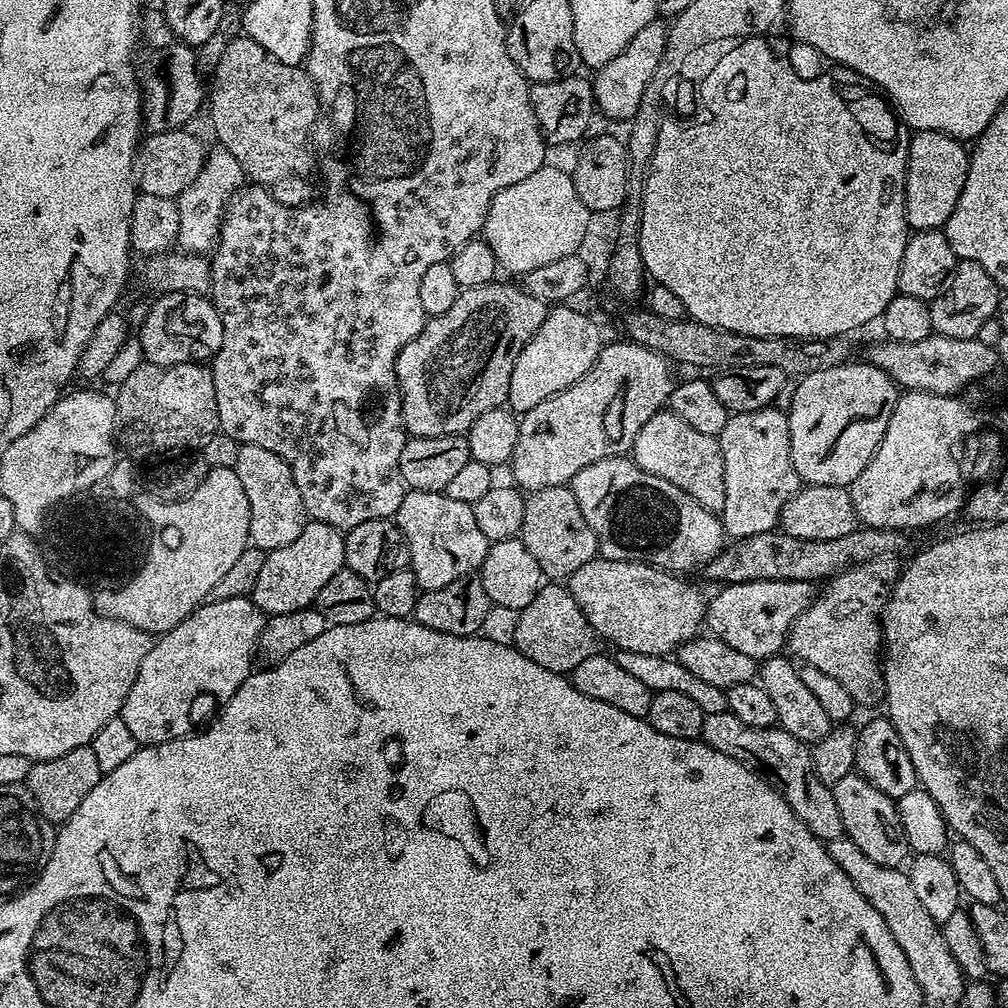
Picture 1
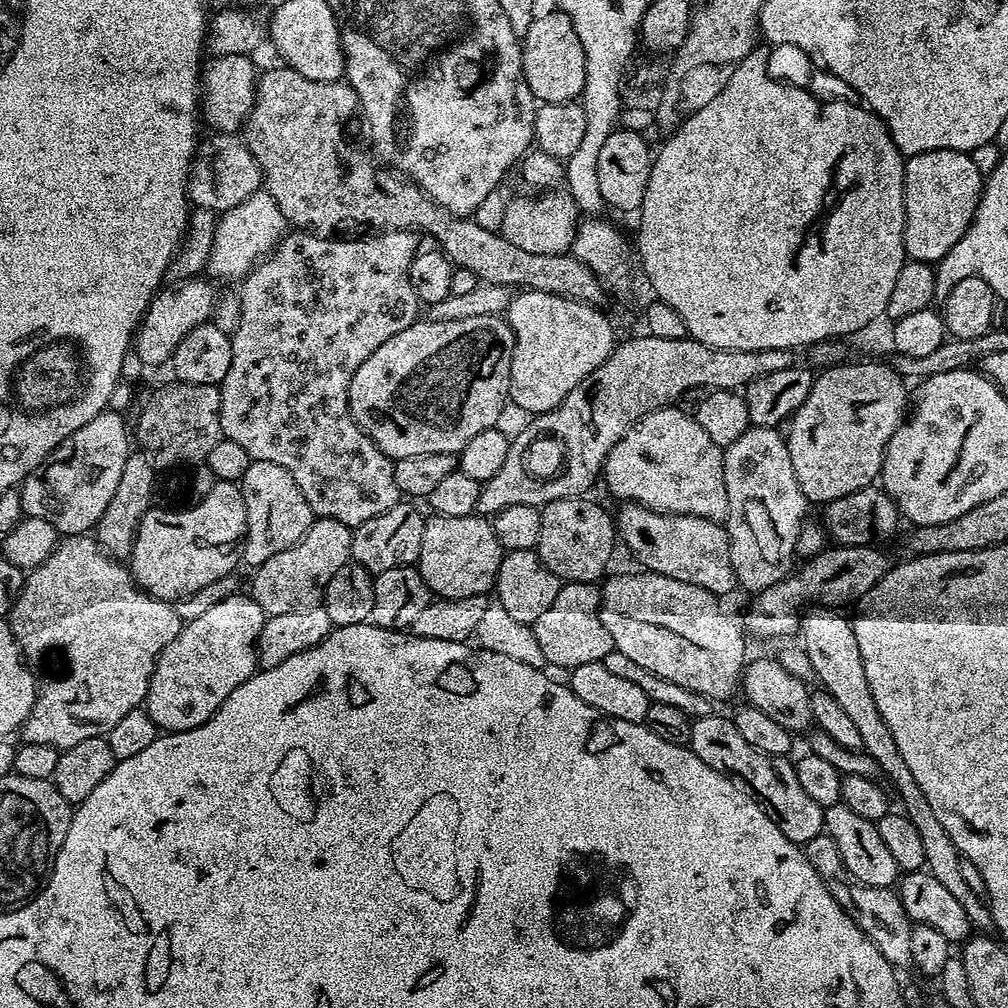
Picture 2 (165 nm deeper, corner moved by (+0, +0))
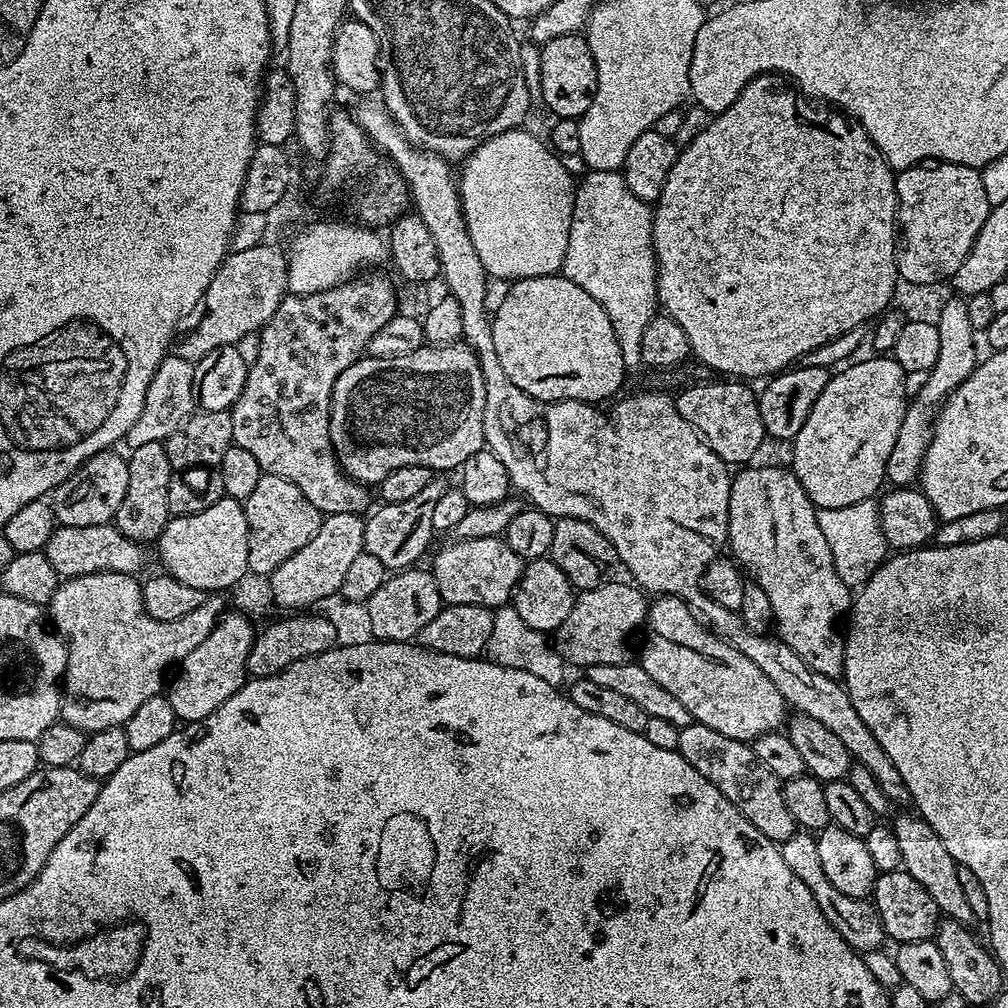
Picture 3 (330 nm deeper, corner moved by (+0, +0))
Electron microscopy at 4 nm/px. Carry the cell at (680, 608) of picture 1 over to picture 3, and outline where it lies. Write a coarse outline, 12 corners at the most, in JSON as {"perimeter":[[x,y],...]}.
{"perimeter":[[656,596],[638,663],[745,742],[790,709],[685,600]]}

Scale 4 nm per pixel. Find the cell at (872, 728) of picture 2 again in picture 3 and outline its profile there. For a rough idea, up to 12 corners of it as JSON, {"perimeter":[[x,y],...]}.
{"perimeter":[[791,470],[732,477],[726,548],[779,639],[844,675],[854,596]]}

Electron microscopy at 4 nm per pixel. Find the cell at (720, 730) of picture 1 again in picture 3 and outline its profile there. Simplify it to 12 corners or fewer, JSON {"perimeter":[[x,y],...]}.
{"perimeter":[[693,722],[678,751],[766,838],[798,831],[751,743]]}

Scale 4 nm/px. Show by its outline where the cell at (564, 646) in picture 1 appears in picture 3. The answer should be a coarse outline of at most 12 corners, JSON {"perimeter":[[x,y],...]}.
{"perimeter":[[635,583],[585,588],[554,633],[565,665],[626,664],[649,603]]}

